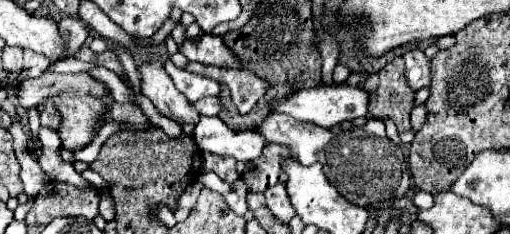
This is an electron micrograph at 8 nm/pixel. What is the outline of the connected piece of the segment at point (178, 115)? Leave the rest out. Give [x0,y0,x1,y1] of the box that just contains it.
[137,61,199,121]

